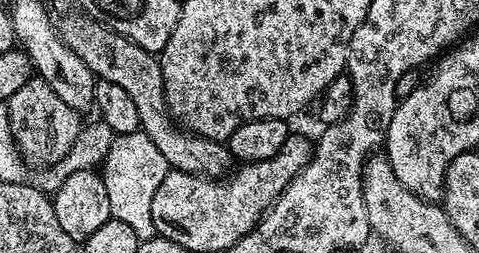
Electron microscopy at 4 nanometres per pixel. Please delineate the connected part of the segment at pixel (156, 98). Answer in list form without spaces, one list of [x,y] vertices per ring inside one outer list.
[[[83,16],[78,17],[65,19],[63,26],[61,22],[63,43],[73,52],[77,52],[81,60],[85,60],[87,67],[95,73],[96,79],[112,82],[120,88],[125,88],[125,92],[129,92],[141,119],[140,131],[153,140],[158,151],[168,161],[170,169],[189,172],[193,176],[202,178],[222,180],[228,177],[237,160],[231,155],[226,145],[195,134],[192,130],[184,130],[171,117],[165,100],[165,80],[161,76],[161,64],[158,57],[150,54],[145,48],[133,44],[133,40],[104,26],[102,22],[88,20]]]

